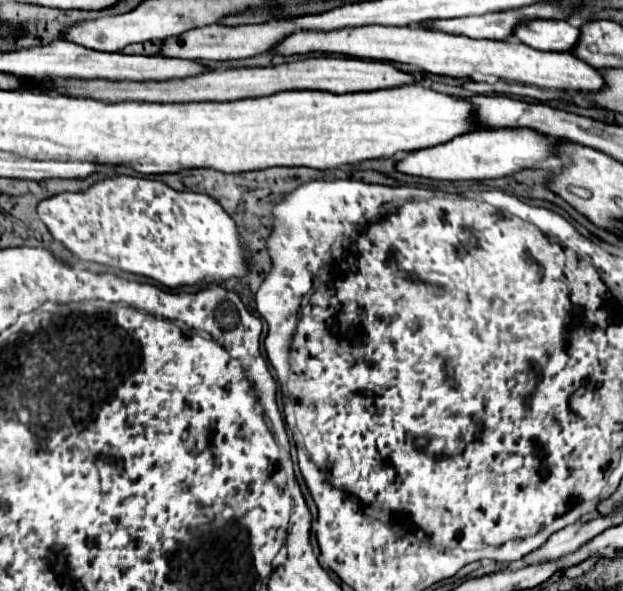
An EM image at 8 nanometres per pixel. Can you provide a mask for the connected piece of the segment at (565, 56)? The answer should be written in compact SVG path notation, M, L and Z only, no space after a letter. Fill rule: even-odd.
M355 26L355 28L341 28L331 32L295 32L273 46L277 54L305 54L305 52L331 52L331 54L343 54L343 56L355 56L355 58L371 58L371 60L393 60L411 66L419 72L431 72L441 76L457 76L472 80L475 74L483 76L495 76L499 80L507 82L521 82L521 84L533 84L539 88L553 88L553 90L583 90L583 92L595 92L603 88L601 74L585 64L583 60L575 58L571 52L543 52L529 48L527 44L521 44L517 40L475 40L467 36L455 36L455 34L443 34L443 32L431 32L415 26Z

